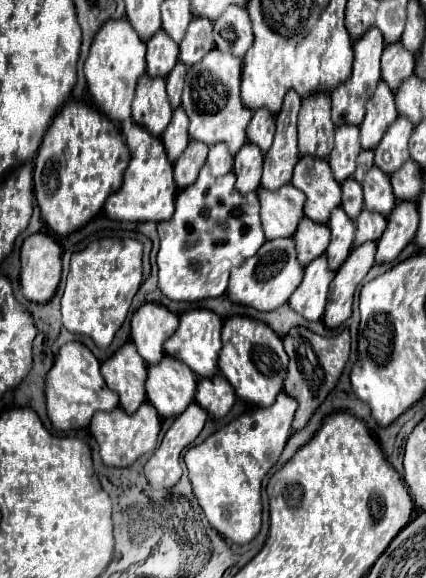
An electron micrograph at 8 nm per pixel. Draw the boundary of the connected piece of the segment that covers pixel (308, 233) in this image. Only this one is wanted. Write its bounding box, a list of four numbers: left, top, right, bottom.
[293,217,331,267]

